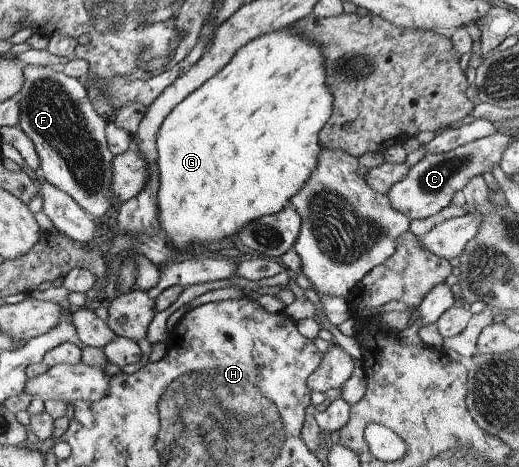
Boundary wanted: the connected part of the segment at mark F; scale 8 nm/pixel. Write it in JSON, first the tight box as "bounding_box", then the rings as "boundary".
{"bounding_box":[20,64,112,218],"boundary":[[[23,64],[24,83],[20,90],[20,128],[33,141],[40,158],[40,168],[44,177],[54,187],[69,193],[77,204],[93,218],[101,218],[111,206],[110,186],[112,181],[112,160],[106,139],[106,119],[99,116],[81,79],[67,76],[61,69],[49,65]]]}

